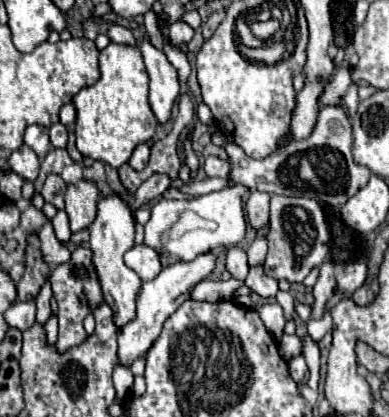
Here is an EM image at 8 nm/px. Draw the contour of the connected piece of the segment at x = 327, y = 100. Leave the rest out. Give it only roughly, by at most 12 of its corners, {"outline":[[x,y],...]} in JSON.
{"outline":[[339,68],[325,86],[321,104],[339,104],[347,86],[349,70]]}

